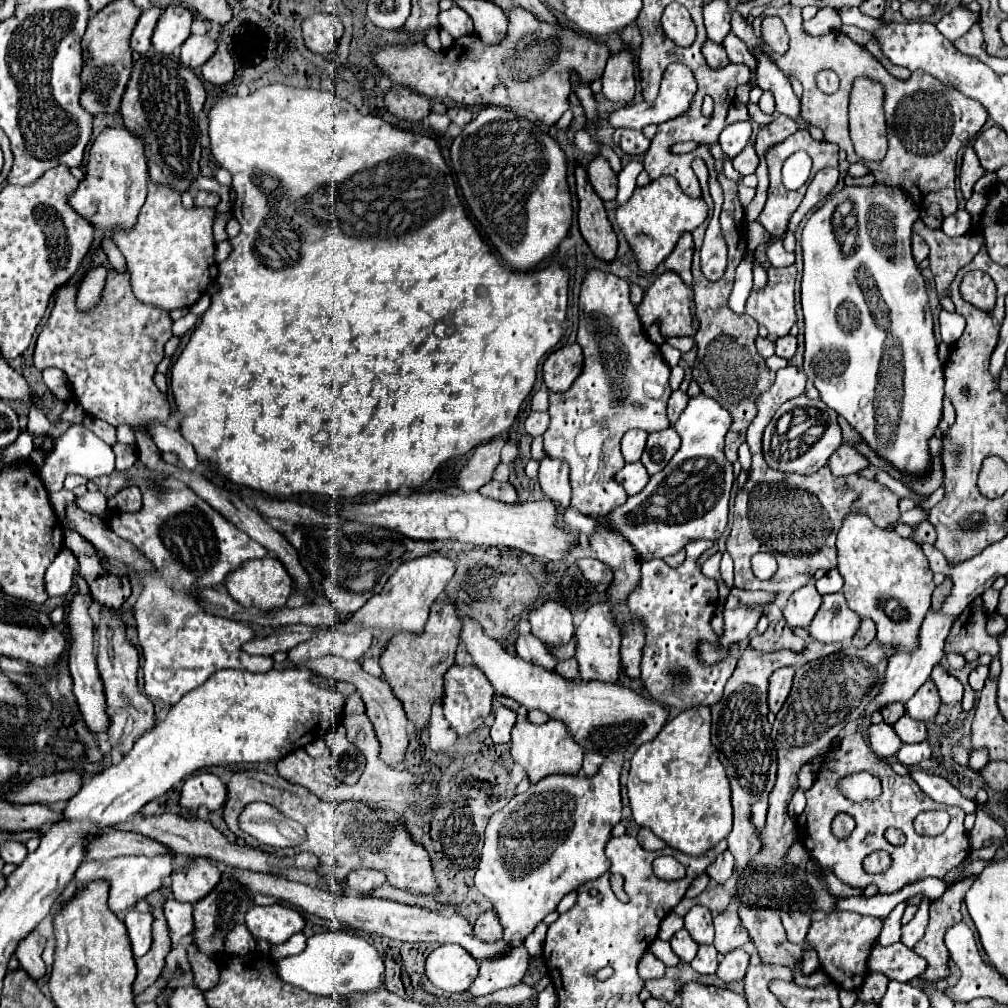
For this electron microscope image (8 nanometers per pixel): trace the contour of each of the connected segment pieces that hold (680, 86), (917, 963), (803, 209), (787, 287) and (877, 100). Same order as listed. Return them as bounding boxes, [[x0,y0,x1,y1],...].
[[609,62,697,130],[869,942,927,982],[783,168,839,252],[745,266,797,338],[849,78,887,160]]

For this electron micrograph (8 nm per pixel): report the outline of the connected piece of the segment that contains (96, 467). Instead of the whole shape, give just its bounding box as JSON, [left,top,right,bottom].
[41,424,115,492]

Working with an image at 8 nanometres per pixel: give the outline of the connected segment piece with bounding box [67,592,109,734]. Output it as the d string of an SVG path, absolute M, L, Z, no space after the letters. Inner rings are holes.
M77 592L73 596L73 600L69 602L67 608L67 628L69 628L69 670L71 670L71 678L75 682L73 694L77 698L77 704L81 708L83 720L87 724L87 728L93 734L101 734L107 732L109 728L109 714L107 714L107 702L105 702L105 688L103 688L103 680L99 676L97 664L95 664L95 656L93 656L93 620L89 616L89 604L91 604L91 594L81 594Z

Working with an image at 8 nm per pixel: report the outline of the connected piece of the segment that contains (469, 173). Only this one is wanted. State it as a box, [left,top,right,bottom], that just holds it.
[451,108,573,270]

